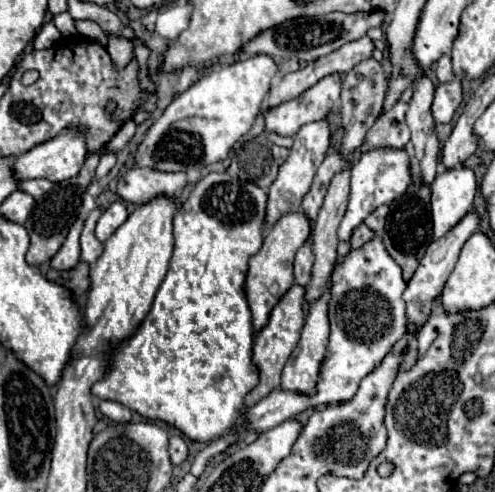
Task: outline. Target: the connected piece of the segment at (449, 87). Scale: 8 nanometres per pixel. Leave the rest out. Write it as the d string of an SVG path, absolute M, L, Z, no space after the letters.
M451 80L445 84L439 84L435 88L435 98L431 104L431 112L435 122L451 122L455 110L461 104L461 80Z

